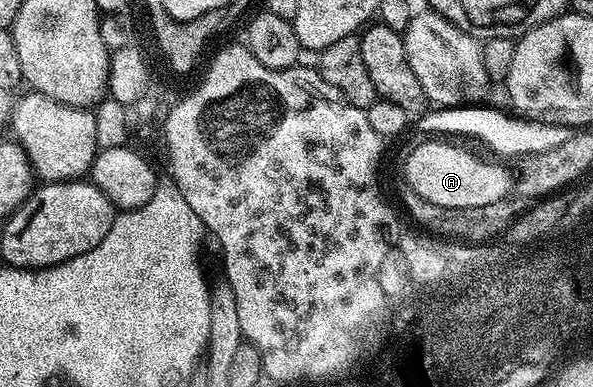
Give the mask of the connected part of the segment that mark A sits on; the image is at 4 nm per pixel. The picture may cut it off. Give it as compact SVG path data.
M438 141L442 143L422 143L406 159L406 181L405 186L415 190L420 197L434 205L444 207L474 207L492 205L493 202L505 200L516 187L515 176L510 176L510 171L505 167L505 162L495 161L493 158L481 159L462 147L457 147L454 141Z

